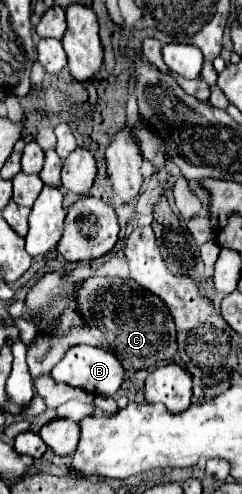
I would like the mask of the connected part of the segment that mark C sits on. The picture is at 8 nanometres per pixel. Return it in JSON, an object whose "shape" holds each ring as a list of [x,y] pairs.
{"shape":[[[89,277],[79,285],[79,311],[87,323],[87,329],[73,329],[65,339],[37,339],[35,345],[27,349],[27,367],[31,379],[37,381],[49,375],[71,345],[87,343],[93,347],[103,347],[123,361],[125,369],[149,369],[159,367],[177,355],[175,345],[175,323],[167,307],[159,297],[141,289],[135,281],[125,281],[119,277]]]}

